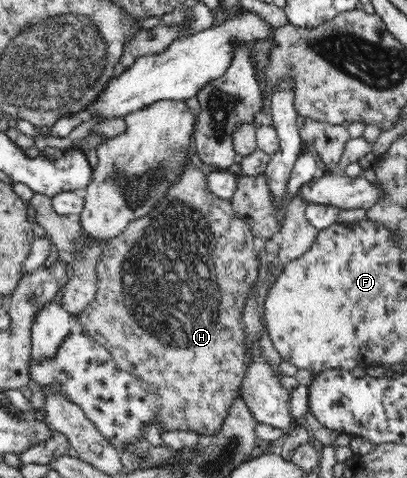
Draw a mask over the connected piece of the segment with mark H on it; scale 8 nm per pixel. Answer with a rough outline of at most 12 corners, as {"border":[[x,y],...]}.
{"border":[[191,164],[106,243],[79,317],[219,433],[259,241]]}

